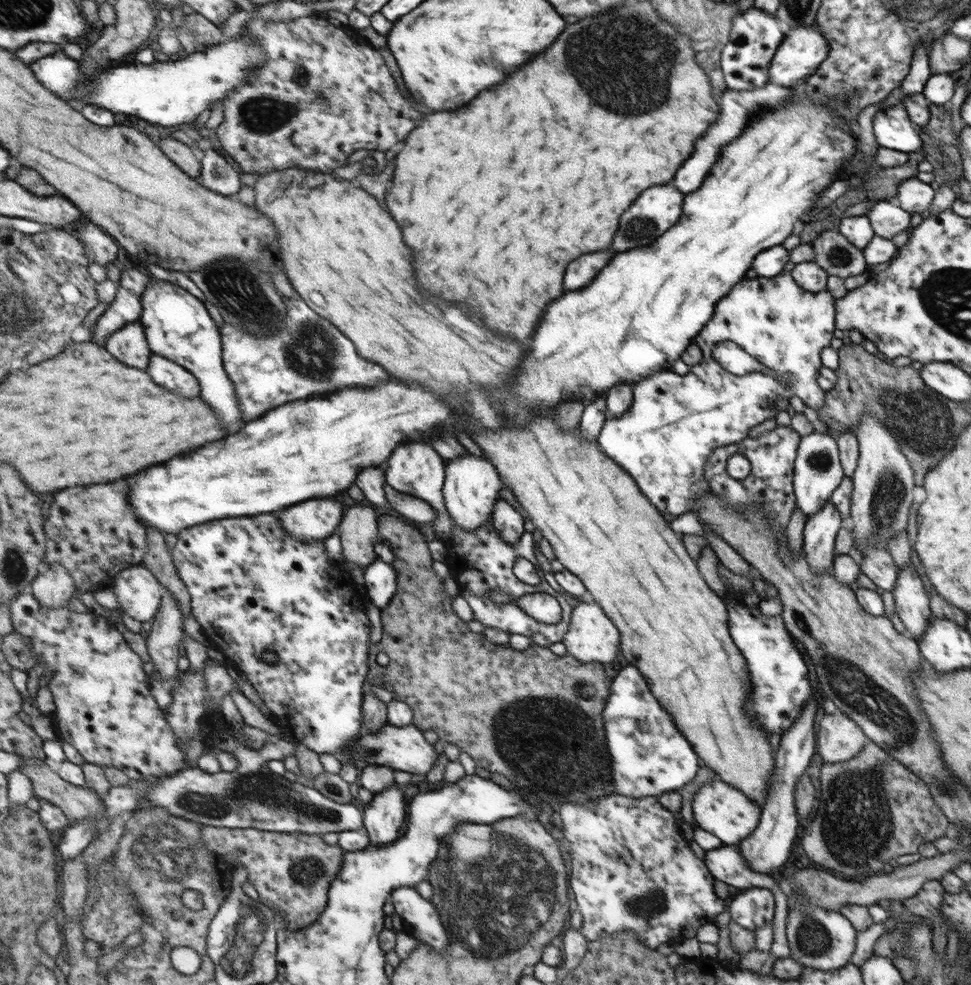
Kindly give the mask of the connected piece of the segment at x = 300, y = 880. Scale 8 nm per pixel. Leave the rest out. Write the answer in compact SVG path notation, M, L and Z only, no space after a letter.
M202 826L204 844L219 852L220 856L234 854L239 860L238 865L249 873L248 881L254 883L261 894L261 902L265 903L276 913L284 914L291 929L303 929L315 923L327 909L329 892L332 883L338 878L339 872L345 863L345 848L336 844L330 846L322 835L305 833L284 833L260 831L258 828L232 829L227 827Z

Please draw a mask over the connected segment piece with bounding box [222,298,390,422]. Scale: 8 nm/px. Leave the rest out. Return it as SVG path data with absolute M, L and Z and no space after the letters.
M288 298L286 328L266 336L256 336L240 325L226 322L222 328L225 367L236 383L239 405L246 422L263 417L270 410L312 398L316 394L340 392L344 386L376 386L384 382L388 372L360 358L354 342L330 320L322 318L304 300Z

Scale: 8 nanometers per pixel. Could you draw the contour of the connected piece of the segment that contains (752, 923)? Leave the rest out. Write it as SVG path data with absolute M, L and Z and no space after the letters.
M765 888L741 889L730 900L731 920L755 932L775 917L775 896Z

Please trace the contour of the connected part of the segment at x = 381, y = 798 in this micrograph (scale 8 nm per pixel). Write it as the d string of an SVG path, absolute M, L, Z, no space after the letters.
M394 782L376 793L370 803L363 806L362 821L369 835L370 846L396 842L402 835L400 828L406 818L406 796Z

